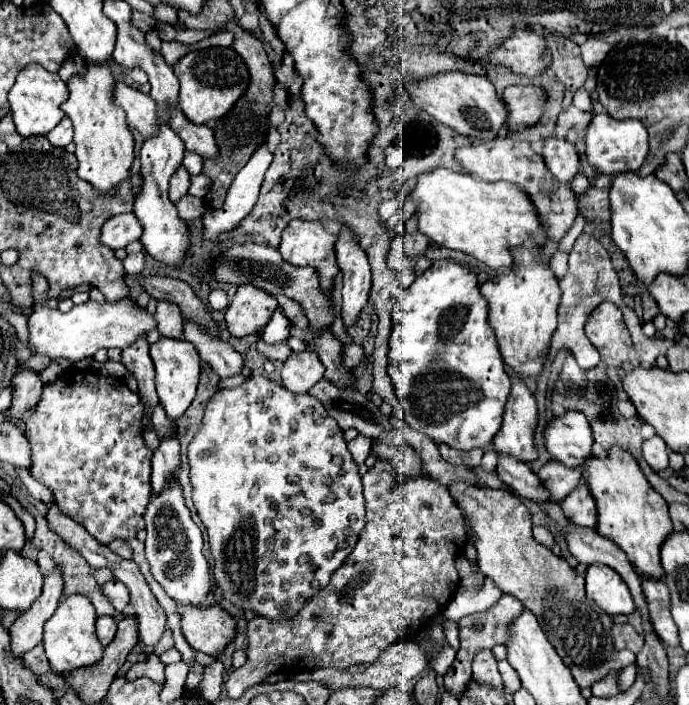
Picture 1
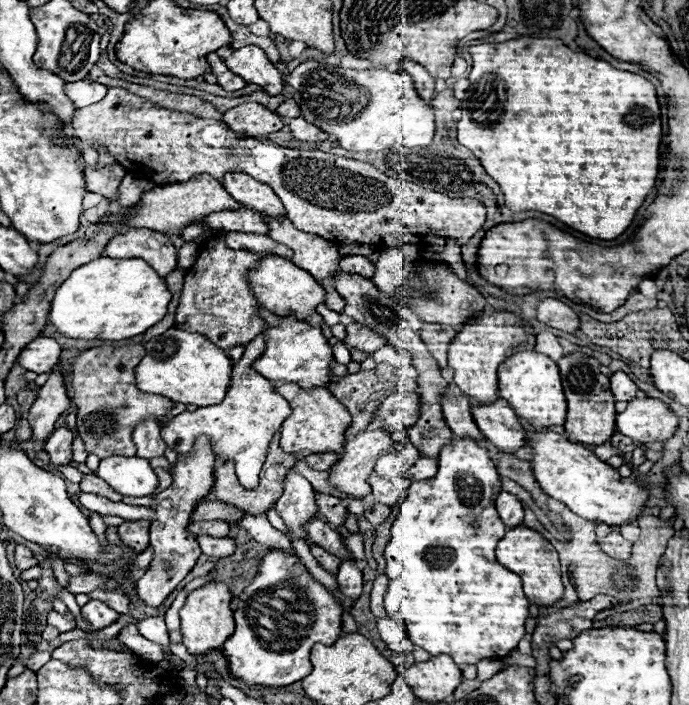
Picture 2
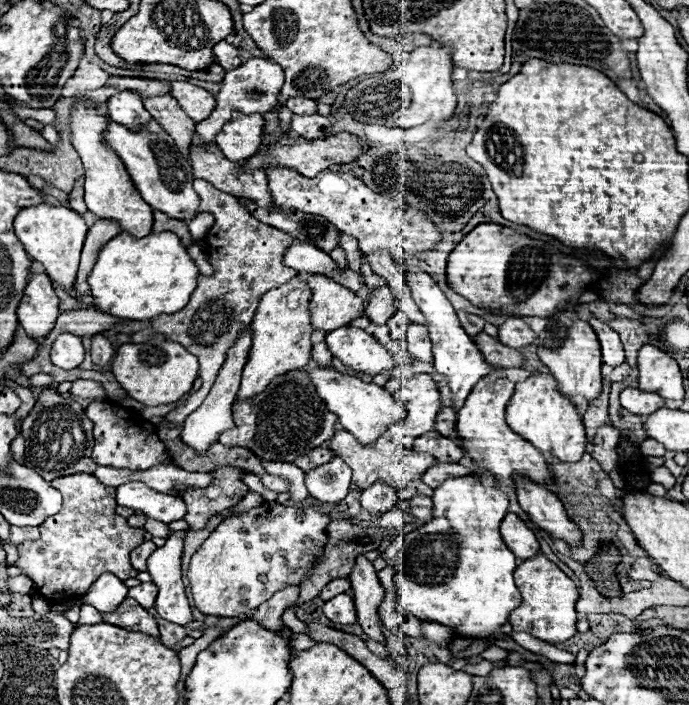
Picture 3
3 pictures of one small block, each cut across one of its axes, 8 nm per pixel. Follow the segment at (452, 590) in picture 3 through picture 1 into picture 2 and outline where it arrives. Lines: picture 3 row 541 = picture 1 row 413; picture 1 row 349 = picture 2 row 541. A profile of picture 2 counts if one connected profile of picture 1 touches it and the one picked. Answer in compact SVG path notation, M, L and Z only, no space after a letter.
M460 438L460 440L452 440L448 446L444 446L440 450L440 458L438 458L438 474L432 480L420 480L420 482L412 482L406 498L402 500L399 506L399 513L392 525L392 534L390 540L386 544L386 576L390 578L390 586L388 592L384 596L384 606L388 610L388 616L402 622L410 634L410 640L416 646L422 646L424 650L428 650L432 656L436 654L448 654L454 658L456 664L476 664L484 658L502 658L508 656L518 642L524 636L524 622L528 618L528 598L522 592L522 580L520 576L516 576L512 570L504 568L502 564L496 562L494 550L498 540L506 534L506 526L502 524L502 520L498 520L498 514L494 510L494 492L496 492L496 482L498 482L498 474L496 474L496 466L490 460L490 454L486 448L478 446L474 440L468 438Z

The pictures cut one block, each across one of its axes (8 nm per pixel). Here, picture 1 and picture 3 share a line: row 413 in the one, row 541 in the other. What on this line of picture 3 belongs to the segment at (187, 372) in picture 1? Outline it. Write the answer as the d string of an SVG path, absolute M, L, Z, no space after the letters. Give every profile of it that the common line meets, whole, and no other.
M186 530L172 532L172 536L166 538L166 544L156 548L148 558L148 572L152 576L152 582L158 586L154 608L160 614L160 618L180 626L192 622L192 612L188 598L184 594L184 582L180 570L184 536Z

